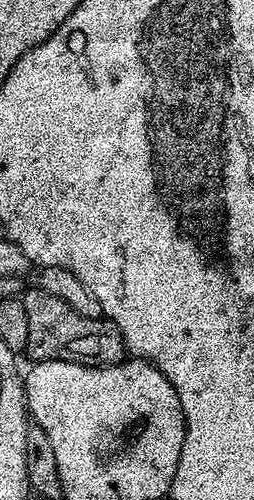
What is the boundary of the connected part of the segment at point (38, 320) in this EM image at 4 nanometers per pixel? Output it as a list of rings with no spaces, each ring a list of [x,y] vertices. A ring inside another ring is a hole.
[[[55,297],[42,301],[29,306],[28,339],[24,353],[31,357],[31,362],[71,361],[77,365],[101,367],[117,365],[127,356],[128,350],[120,331],[111,321],[102,317],[88,319],[84,315],[76,315],[68,303],[60,303],[60,299]]]

